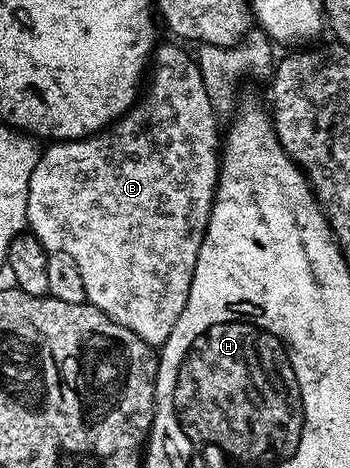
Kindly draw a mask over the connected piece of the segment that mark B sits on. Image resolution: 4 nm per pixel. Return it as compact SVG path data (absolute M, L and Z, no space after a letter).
M160 42L153 52L149 64L149 78L145 90L140 94L136 104L126 111L120 119L116 119L110 127L89 135L85 139L69 139L55 141L50 144L48 151L40 154L37 165L29 177L29 193L27 194L27 227L30 234L37 236L47 252L59 252L67 255L75 264L84 285L86 302L101 309L117 325L125 325L141 337L150 347L162 348L164 341L173 333L173 325L177 325L177 317L181 317L181 309L185 309L185 301L189 297L189 285L193 281L193 269L197 265L197 253L201 249L201 241L207 232L211 206L215 200L215 186L219 184L219 161L221 158L221 135L215 132L217 118L209 96L205 93L201 69L196 60L178 42Z

